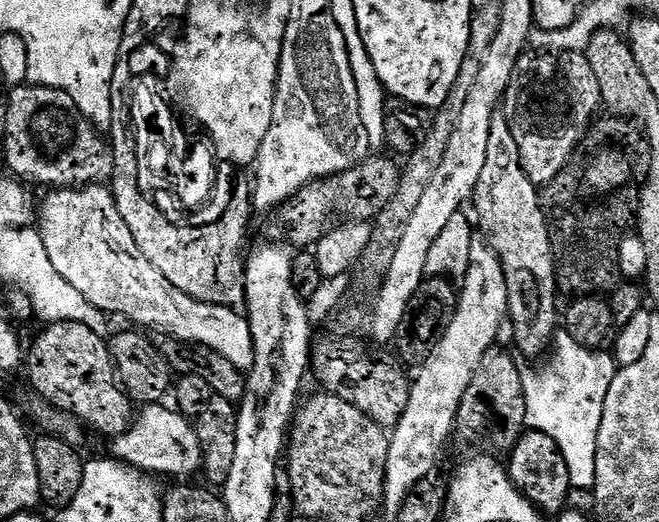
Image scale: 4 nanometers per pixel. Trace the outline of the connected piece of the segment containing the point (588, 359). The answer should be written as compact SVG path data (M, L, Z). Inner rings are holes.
M567 334L555 337L556 353L548 364L545 372L532 372L524 376L524 394L526 400L527 427L540 431L542 435L556 436L556 451L564 460L564 467L568 474L571 487L596 487L596 451L598 450L598 430L602 426L602 410L606 402L606 394L610 390L610 382L614 382L618 371L618 364L608 357L607 351L591 352L584 348L576 339Z

